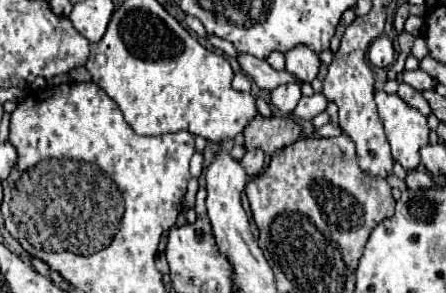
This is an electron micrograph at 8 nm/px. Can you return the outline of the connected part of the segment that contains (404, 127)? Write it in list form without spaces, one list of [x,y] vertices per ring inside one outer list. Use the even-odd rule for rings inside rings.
[[[375,92],[379,118],[385,126],[391,154],[405,170],[419,166],[419,148],[429,142],[429,124],[417,108],[403,102],[397,94]]]

